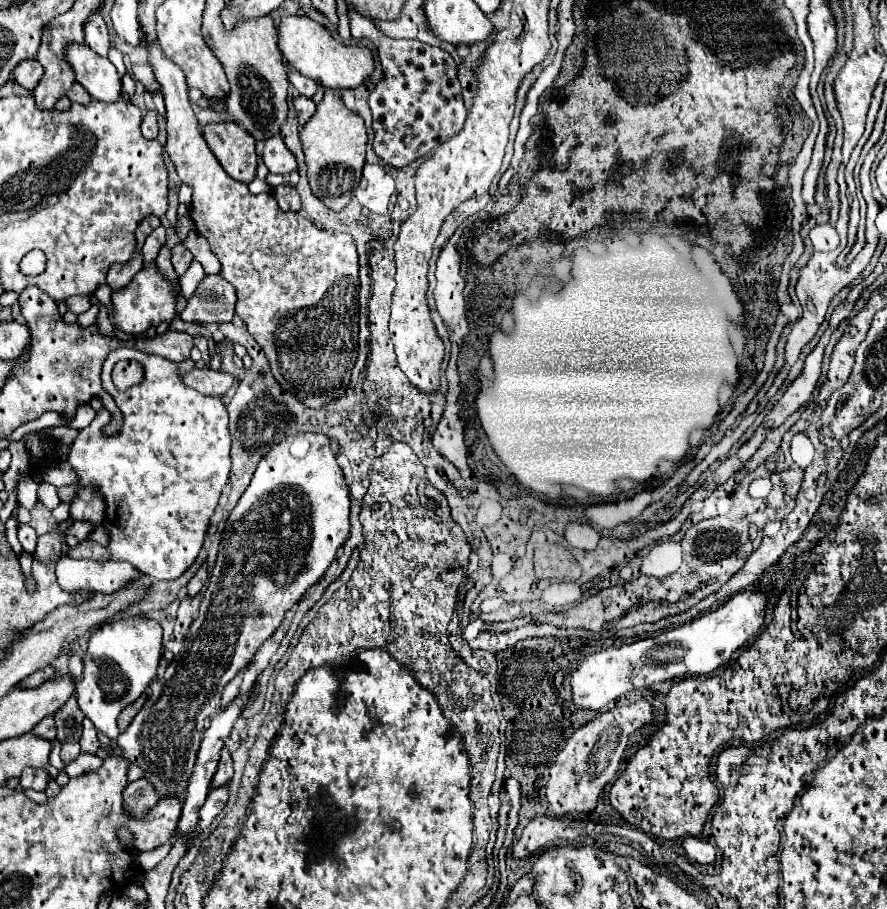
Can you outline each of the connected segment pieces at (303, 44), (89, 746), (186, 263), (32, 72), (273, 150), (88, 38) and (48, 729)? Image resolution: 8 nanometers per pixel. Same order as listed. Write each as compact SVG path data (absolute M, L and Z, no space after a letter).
M284 16L278 26L278 48L284 62L302 76L316 80L324 88L356 88L374 70L372 52L364 46L338 42L324 26L306 16Z
M84 718L84 732L80 738L80 748L82 748L82 752L88 752L88 754L96 754L96 750L100 748L98 732L96 732L90 718Z
M178 244L178 246L172 248L172 264L174 264L176 274L182 276L190 268L190 264L192 264L192 254L182 244Z
M24 60L14 68L14 80L26 88L26 90L34 90L38 80L42 78L42 66L36 60Z
M280 136L268 138L264 142L264 152L262 152L262 160L268 166L268 170L272 174L282 174L288 176L290 172L298 170L298 162L294 158L294 154L286 148L284 140Z
M100 8L90 20L86 20L84 42L86 42L94 52L98 52L100 56L106 56L106 54L108 54L110 38L108 38L108 28L106 28L106 22L104 22L102 8Z
M46 716L34 730L32 730L36 736L42 736L46 740L54 740L56 738L56 728L54 728L54 716Z

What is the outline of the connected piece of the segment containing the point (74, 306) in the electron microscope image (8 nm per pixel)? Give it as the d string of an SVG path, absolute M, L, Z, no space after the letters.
M72 296L70 300L66 300L68 310L72 310L74 314L82 314L86 312L92 304L90 304L90 296Z

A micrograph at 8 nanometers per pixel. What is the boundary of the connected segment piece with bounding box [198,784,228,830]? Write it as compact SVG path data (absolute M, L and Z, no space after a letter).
M228 784L222 786L222 788L214 788L210 790L204 806L200 808L200 824L198 824L198 830L204 830L212 824L212 820L224 810L228 802Z

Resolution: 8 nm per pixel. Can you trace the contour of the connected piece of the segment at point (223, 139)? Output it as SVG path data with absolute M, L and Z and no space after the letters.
M236 122L206 124L202 128L204 140L208 142L212 154L218 158L220 166L240 182L252 182L256 176L256 152L254 138Z

